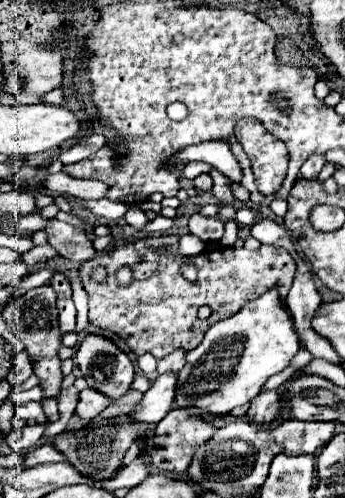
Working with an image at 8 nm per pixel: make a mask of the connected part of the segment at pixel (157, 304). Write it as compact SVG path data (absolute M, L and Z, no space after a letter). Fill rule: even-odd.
M174 235L148 237L138 241L138 249L112 249L80 267L80 279L90 297L90 321L126 339L136 355L152 353L156 359L162 359L178 347L186 351L198 347L210 325L230 317L230 313L236 313L248 301L264 295L270 287L280 285L280 297L284 301L296 271L296 263L286 249L214 249L190 259L198 269L198 281L190 283L180 273L184 261L176 249L178 239ZM120 265L128 265L134 271L134 281L126 289L120 289L114 279ZM96 267L104 267L108 271L104 283L92 281L90 273ZM200 305L208 305L212 309L212 315L206 321L196 317Z

